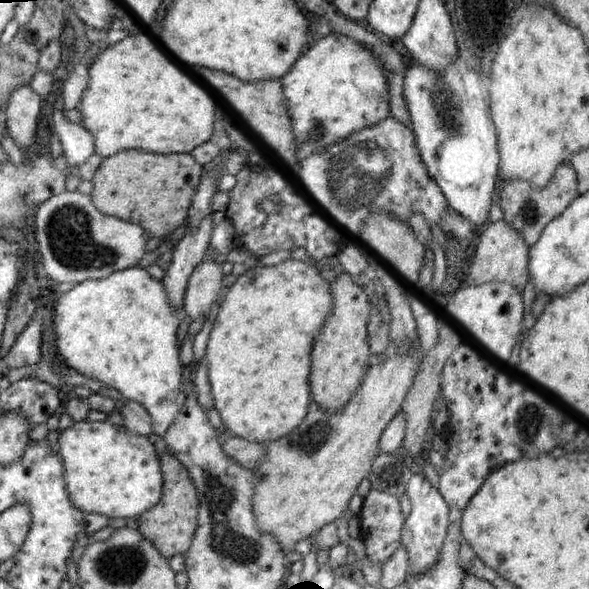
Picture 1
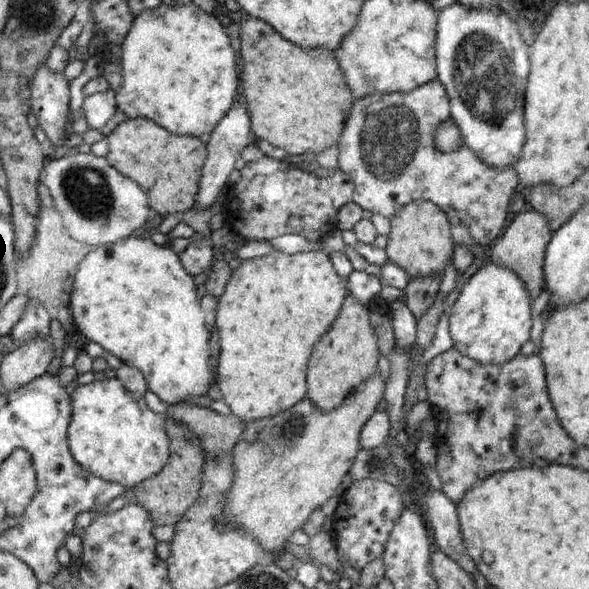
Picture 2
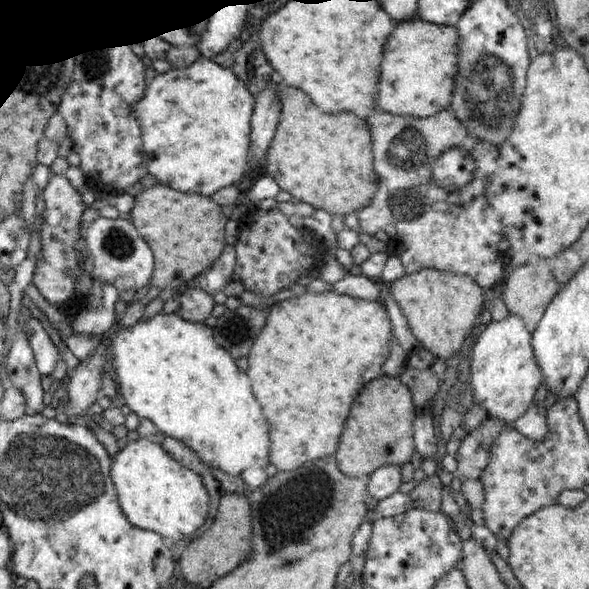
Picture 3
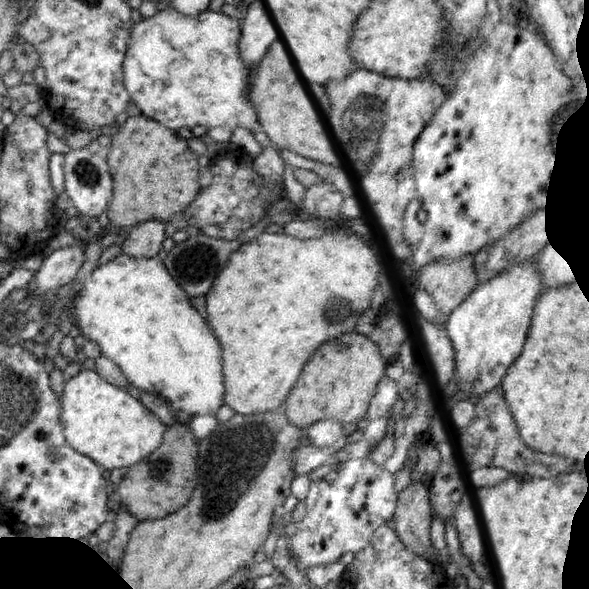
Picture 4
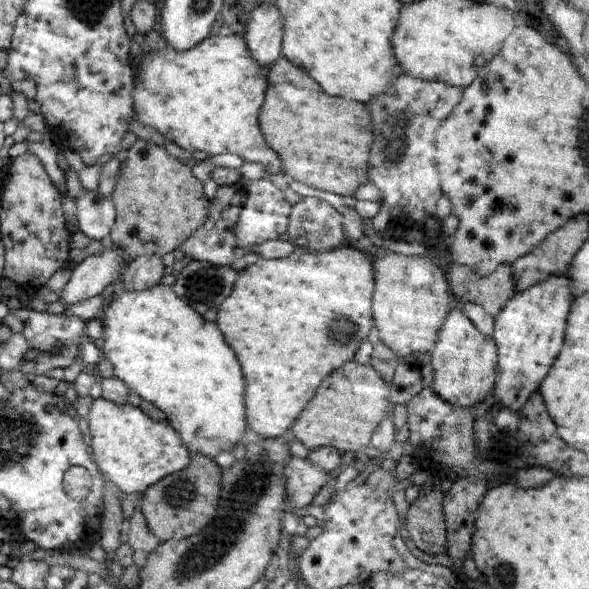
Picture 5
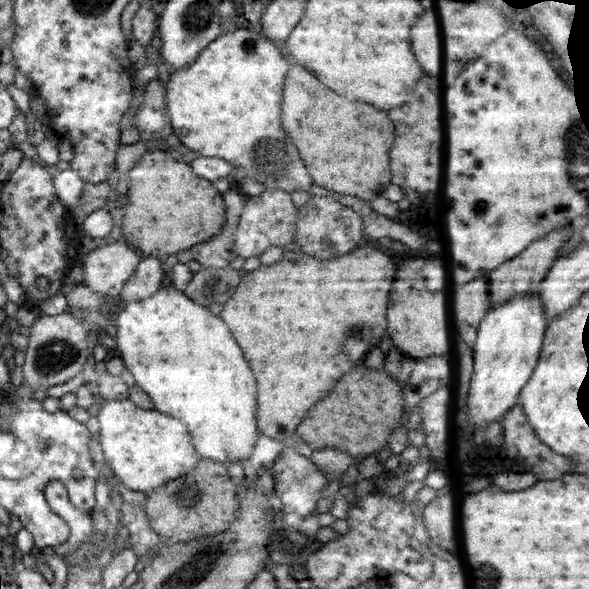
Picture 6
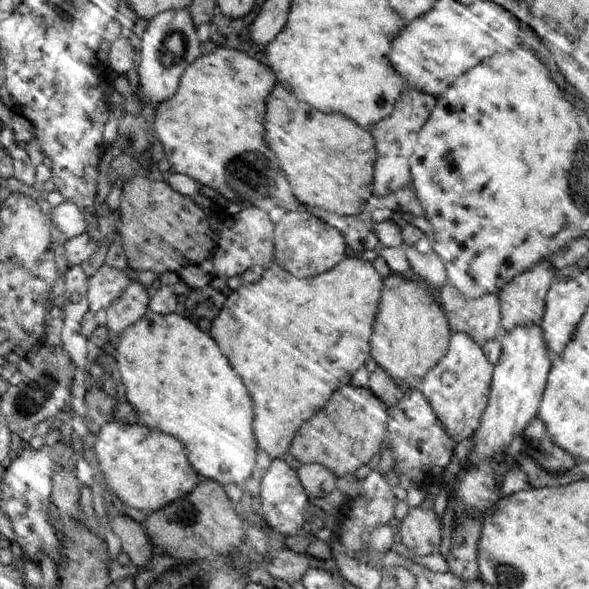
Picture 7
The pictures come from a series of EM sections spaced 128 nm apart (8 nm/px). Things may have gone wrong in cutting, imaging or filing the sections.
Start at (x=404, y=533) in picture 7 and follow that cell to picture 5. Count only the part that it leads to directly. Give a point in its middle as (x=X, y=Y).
(x=425, y=522)

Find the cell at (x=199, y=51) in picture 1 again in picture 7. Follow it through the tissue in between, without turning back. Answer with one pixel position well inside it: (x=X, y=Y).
(x=334, y=54)

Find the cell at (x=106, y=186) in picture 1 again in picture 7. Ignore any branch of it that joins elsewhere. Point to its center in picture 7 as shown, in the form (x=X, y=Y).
(x=162, y=232)

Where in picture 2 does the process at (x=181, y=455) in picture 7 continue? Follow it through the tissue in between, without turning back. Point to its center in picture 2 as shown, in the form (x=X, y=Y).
(x=117, y=438)

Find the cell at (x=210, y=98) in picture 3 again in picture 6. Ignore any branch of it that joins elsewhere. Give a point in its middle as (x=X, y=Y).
(x=226, y=106)

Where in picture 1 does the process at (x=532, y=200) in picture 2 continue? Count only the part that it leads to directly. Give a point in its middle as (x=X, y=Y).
(x=529, y=210)

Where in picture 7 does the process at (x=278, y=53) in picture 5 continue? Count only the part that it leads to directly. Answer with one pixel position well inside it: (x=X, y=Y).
(x=272, y=19)

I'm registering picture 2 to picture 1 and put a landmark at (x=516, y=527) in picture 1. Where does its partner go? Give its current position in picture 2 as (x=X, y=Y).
(x=502, y=524)

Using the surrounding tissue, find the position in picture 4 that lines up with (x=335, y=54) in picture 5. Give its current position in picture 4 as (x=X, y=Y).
(x=310, y=47)

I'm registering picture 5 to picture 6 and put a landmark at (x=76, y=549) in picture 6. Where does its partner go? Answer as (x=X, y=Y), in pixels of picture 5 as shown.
(x=69, y=550)

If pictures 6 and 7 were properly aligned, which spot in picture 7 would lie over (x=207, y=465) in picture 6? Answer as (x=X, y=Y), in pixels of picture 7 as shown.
(x=206, y=481)

